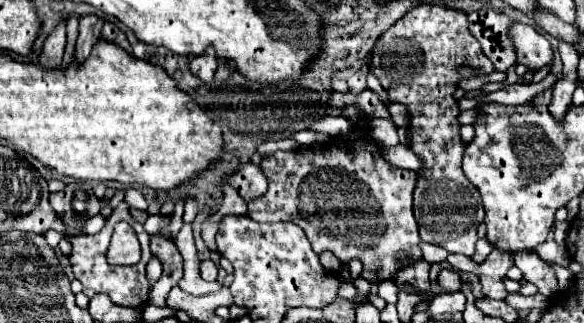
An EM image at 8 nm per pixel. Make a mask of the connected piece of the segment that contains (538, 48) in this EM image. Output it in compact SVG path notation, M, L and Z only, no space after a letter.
M514 21L508 25L508 37L516 47L516 63L530 69L552 63L552 47L534 27Z

